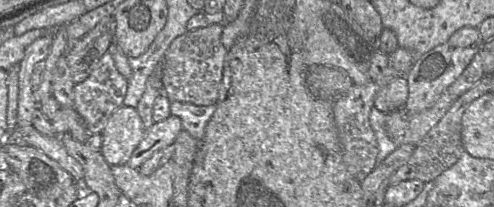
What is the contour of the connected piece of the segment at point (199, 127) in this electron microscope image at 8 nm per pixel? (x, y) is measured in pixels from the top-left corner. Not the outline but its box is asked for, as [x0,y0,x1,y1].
[170,101,215,142]

